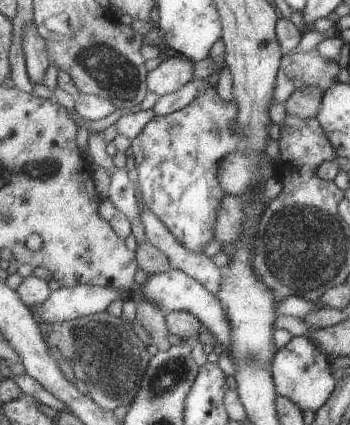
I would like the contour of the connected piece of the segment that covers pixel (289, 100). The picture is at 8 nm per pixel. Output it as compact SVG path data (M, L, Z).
M301 85L286 98L283 104L286 114L301 120L314 117L320 107L322 93L318 86Z

